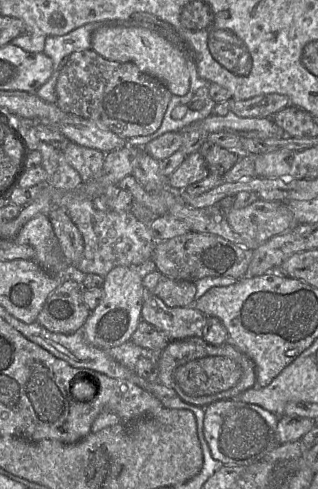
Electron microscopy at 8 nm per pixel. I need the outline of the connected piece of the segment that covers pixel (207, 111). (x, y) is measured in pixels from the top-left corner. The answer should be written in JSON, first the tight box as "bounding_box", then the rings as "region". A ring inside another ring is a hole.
{"bounding_box":[127,53,216,148],"region":[[[191,53],[186,54],[190,74],[190,88],[185,96],[172,95],[160,128],[152,135],[127,140],[129,146],[144,148],[149,142],[168,132],[181,132],[192,124],[212,115],[216,102],[209,96],[210,82],[202,79]]]}

